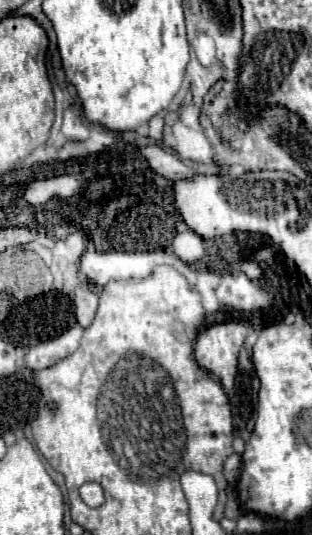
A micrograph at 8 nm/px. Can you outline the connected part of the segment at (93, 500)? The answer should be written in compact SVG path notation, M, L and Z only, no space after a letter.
M88 482L80 488L80 498L88 504L88 506L100 506L104 502L104 492L100 488L100 484Z

